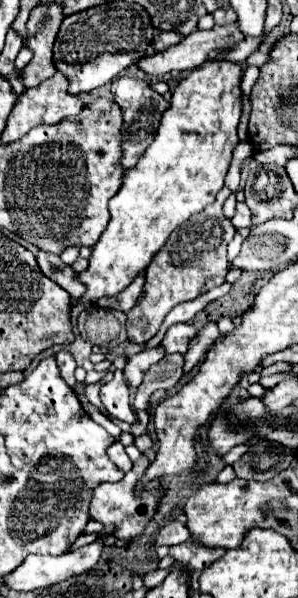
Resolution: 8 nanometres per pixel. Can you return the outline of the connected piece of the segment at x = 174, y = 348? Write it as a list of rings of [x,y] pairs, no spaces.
[[[175,324],[167,330],[161,346],[165,348],[167,354],[173,354],[173,352],[179,352],[179,354],[185,354],[187,348],[189,348],[189,342],[197,336],[197,330],[191,326],[191,324]]]

